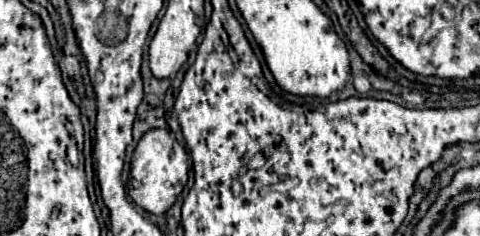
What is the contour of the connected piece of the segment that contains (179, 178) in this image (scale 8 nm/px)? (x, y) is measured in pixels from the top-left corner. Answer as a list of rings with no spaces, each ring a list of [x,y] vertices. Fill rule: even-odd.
[[[150,129],[138,141],[132,155],[128,183],[132,189],[128,196],[148,213],[166,213],[182,193],[188,181],[189,170],[189,155],[186,155],[186,149],[166,129]]]

